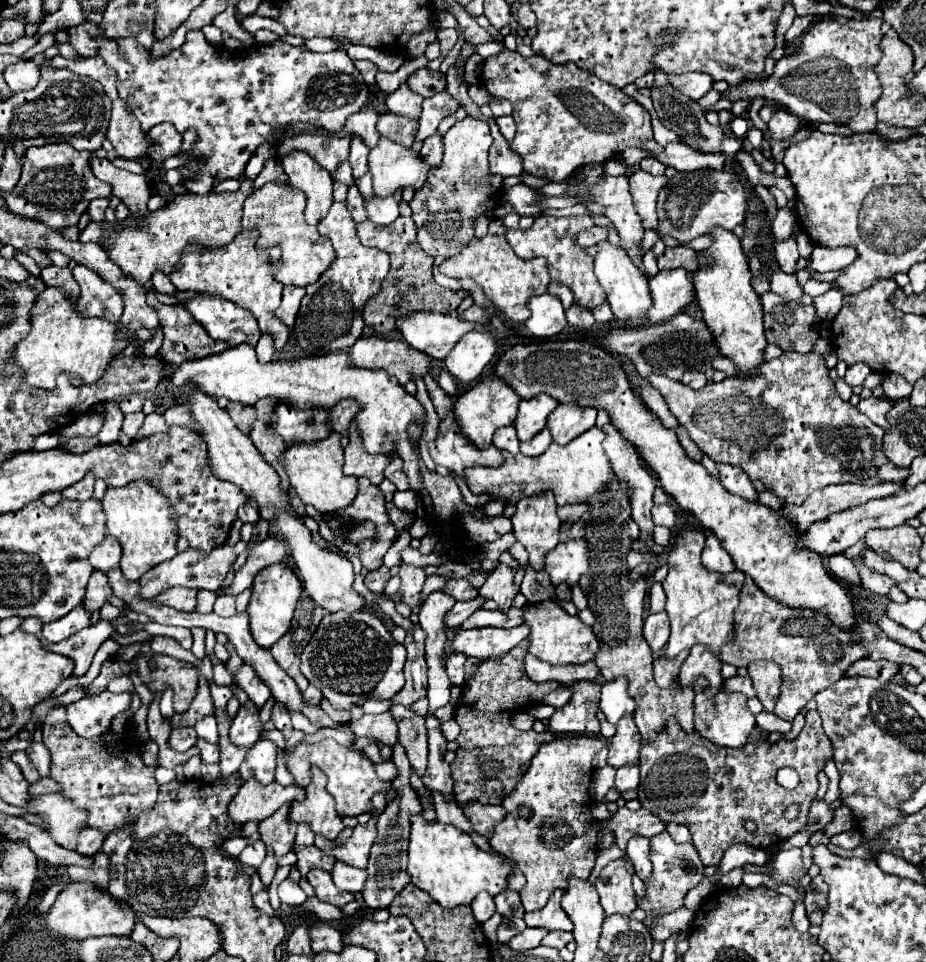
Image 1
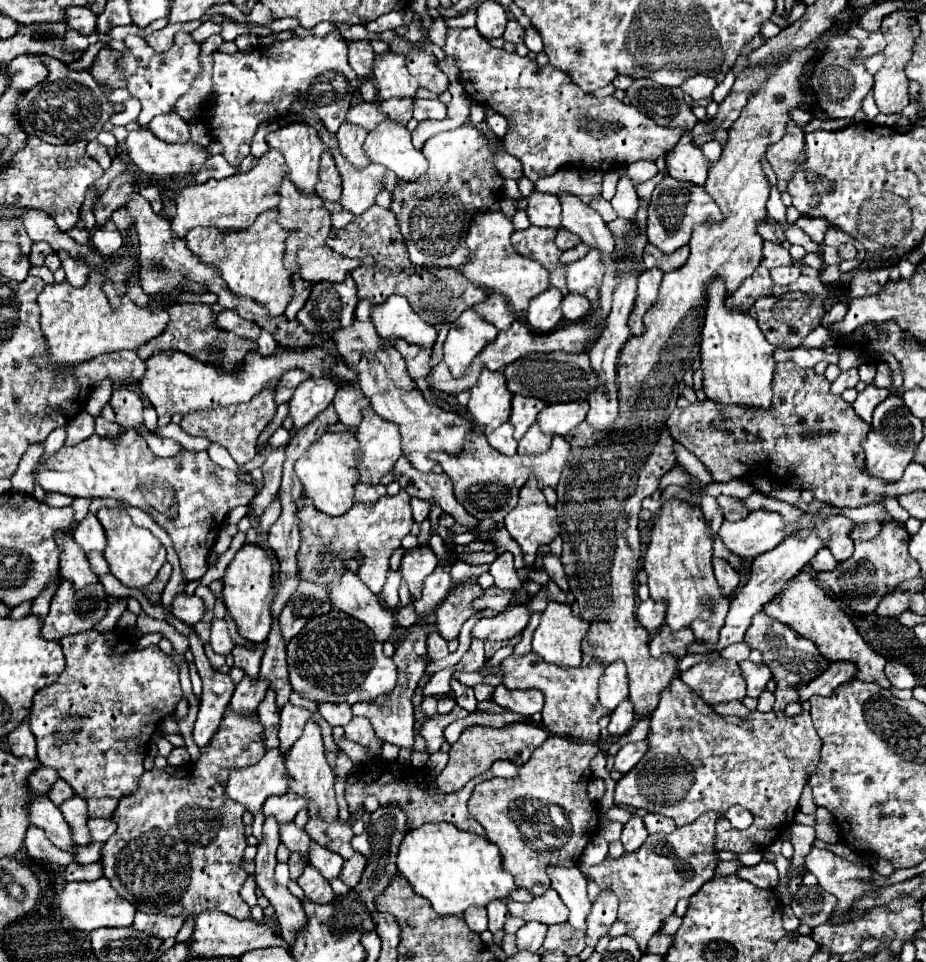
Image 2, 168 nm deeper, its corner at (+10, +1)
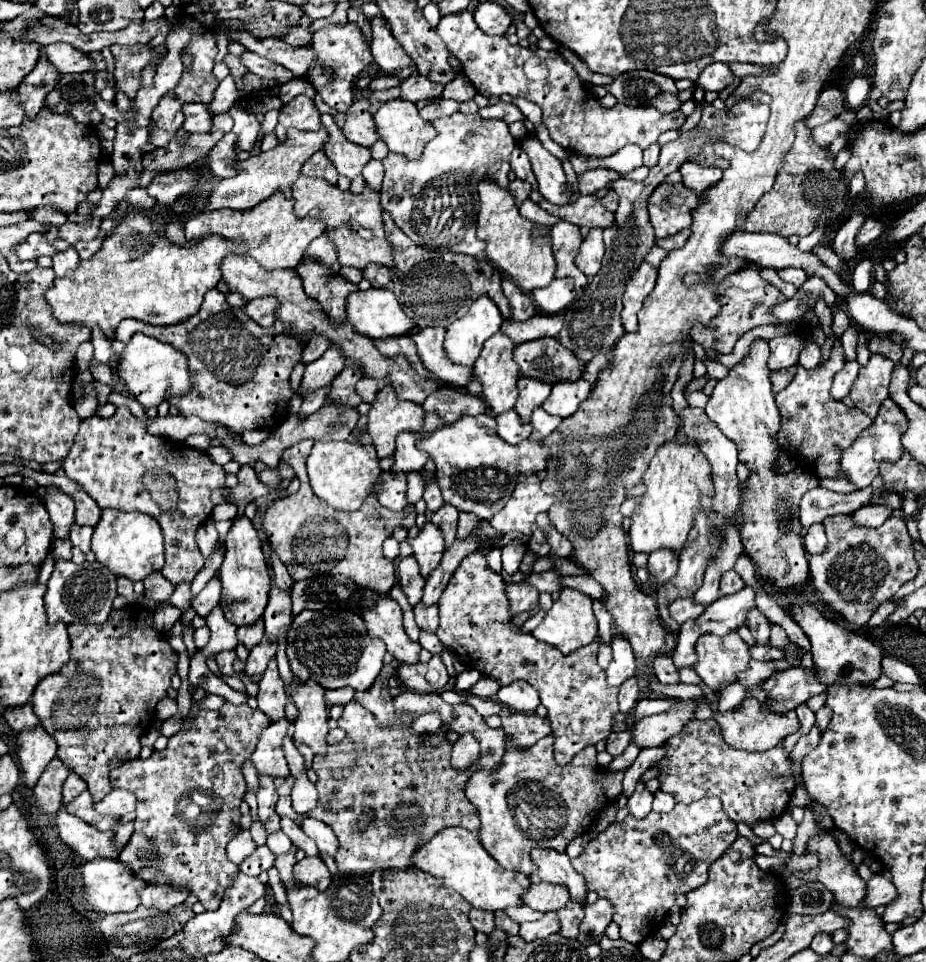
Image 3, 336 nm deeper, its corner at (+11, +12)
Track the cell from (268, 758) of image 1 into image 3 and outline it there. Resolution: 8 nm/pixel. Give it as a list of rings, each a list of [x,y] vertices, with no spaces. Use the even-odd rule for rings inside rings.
[[[270,659],[268,669],[262,675],[260,681],[260,693],[258,693],[258,707],[268,715],[270,721],[282,719],[284,709],[290,703],[290,697],[286,693],[286,685],[278,673],[276,659]]]

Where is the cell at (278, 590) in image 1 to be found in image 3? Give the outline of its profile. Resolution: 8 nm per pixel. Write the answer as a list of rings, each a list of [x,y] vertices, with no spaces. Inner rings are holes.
[[[234,517],[232,527],[226,535],[226,557],[222,567],[216,571],[216,577],[222,583],[222,601],[220,607],[224,609],[224,617],[234,625],[252,625],[256,619],[262,617],[268,603],[268,593],[272,589],[272,579],[268,573],[268,565],[262,553],[262,543],[258,531],[254,529],[248,517]]]

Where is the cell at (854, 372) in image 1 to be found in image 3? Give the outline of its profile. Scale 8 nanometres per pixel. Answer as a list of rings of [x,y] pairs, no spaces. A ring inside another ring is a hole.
[[[854,361],[854,363],[846,363],[842,367],[842,371],[838,371],[834,375],[834,381],[832,381],[832,389],[830,389],[830,395],[836,399],[836,401],[842,401],[848,393],[850,393],[850,387],[858,375],[858,369],[860,365]]]

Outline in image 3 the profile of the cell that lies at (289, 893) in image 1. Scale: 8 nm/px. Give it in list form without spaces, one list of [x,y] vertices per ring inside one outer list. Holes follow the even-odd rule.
[[[276,831],[276,833],[268,833],[266,845],[268,845],[268,849],[270,849],[274,855],[282,855],[282,853],[290,851],[292,841],[290,841],[288,835],[284,835],[282,831]]]

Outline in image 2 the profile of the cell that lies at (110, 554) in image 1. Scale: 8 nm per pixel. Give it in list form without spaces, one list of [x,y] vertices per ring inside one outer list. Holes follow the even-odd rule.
[[[91,512],[85,516],[85,520],[73,532],[73,540],[85,550],[85,554],[103,552],[105,546],[107,546],[105,530],[103,530],[101,522],[97,520],[97,516],[91,514]]]

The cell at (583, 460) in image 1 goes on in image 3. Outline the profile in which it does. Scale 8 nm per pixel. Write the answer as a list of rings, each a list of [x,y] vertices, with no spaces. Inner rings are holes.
[[[484,413],[478,417],[464,415],[452,425],[440,427],[428,437],[420,437],[416,443],[436,463],[436,481],[442,489],[444,503],[454,505],[458,511],[476,513],[480,519],[490,519],[496,511],[500,511],[500,507],[510,499],[518,475],[530,475],[530,473],[544,471],[548,463],[548,447],[540,445],[538,441],[534,443],[526,439],[526,441],[520,441],[518,445],[510,445],[504,439],[500,439],[496,433],[496,419],[490,413]]]

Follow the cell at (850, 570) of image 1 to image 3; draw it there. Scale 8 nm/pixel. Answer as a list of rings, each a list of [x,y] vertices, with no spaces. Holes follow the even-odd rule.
[[[816,523],[812,527],[808,527],[808,533],[804,537],[804,545],[808,553],[820,553],[826,547],[826,533],[824,533],[824,525]]]

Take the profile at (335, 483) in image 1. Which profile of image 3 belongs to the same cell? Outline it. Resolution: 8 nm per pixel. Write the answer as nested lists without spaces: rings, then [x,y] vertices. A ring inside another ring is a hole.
[[[316,441],[308,457],[308,475],[314,493],[334,509],[356,511],[368,495],[380,491],[382,469],[372,445],[354,445],[348,441]]]

